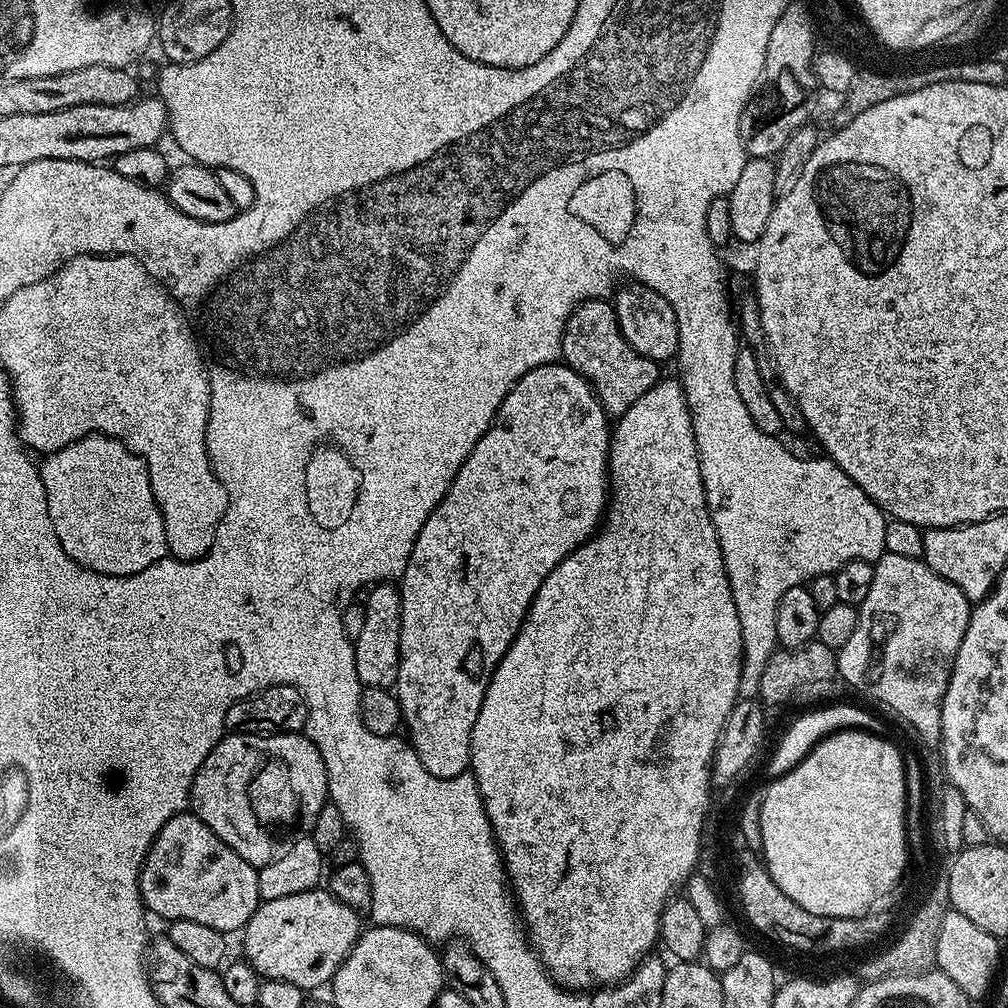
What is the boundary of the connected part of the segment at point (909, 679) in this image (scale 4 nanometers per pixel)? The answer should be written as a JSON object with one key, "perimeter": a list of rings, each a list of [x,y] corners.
{"perimeter":[[[885,551],[875,561],[874,583],[866,594],[866,602],[858,605],[858,626],[846,642],[838,649],[836,671],[839,679],[844,679],[852,688],[873,696],[880,704],[885,704],[892,712],[897,712],[924,740],[939,741],[942,726],[942,702],[958,646],[966,634],[966,626],[972,617],[973,605],[954,586],[946,582],[923,559],[903,556],[900,552]]]}

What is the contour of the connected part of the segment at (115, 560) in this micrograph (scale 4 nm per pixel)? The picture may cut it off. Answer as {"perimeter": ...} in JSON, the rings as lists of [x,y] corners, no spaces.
{"perimeter":[[[92,433],[83,436],[82,439],[75,440],[70,446],[63,447],[60,451],[49,453],[43,460],[45,462],[44,464],[41,463],[39,469],[40,481],[43,489],[46,490],[48,520],[54,526],[55,536],[70,559],[78,562],[84,568],[90,569],[92,572],[102,573],[104,576],[133,576],[146,570],[147,566],[153,565],[154,562],[167,557],[169,551],[166,542],[165,523],[162,522],[161,510],[154,498],[153,487],[150,486],[149,470],[145,466],[144,460],[140,456],[134,455],[120,440],[116,440],[112,436]]]}

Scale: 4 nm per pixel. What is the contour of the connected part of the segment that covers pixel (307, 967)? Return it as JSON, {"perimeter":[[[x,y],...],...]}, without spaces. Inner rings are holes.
{"perimeter":[[[311,888],[302,894],[263,901],[242,929],[243,959],[265,980],[294,982],[305,990],[329,983],[356,945],[362,931],[361,913],[338,902],[332,893]]]}

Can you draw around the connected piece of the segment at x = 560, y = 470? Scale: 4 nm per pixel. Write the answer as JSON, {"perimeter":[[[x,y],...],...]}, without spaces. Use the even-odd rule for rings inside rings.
{"perimeter":[[[563,362],[543,364],[534,370],[523,373],[520,381],[506,394],[502,406],[496,411],[492,427],[474,446],[474,450],[462,462],[450,490],[438,502],[438,506],[426,518],[418,538],[414,542],[414,550],[410,550],[410,562],[406,562],[406,570],[399,577],[400,605],[402,606],[402,634],[400,635],[400,661],[398,662],[398,678],[394,691],[400,703],[400,714],[403,727],[413,750],[418,754],[422,766],[430,770],[432,778],[454,778],[469,771],[472,763],[472,731],[478,718],[478,710],[482,710],[482,698],[488,689],[490,678],[502,662],[506,650],[514,642],[518,630],[528,613],[528,607],[534,602],[546,574],[562,562],[569,552],[582,546],[591,536],[595,536],[602,524],[602,517],[610,499],[610,481],[608,478],[608,446],[610,443],[610,417],[600,405],[600,399],[585,377],[579,376],[575,370]]]}

